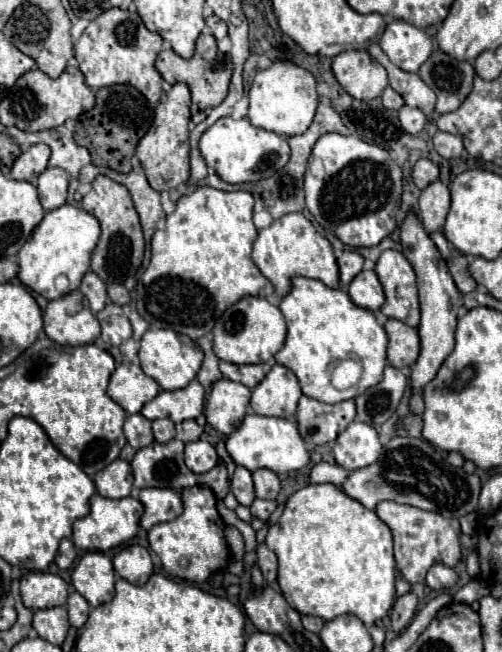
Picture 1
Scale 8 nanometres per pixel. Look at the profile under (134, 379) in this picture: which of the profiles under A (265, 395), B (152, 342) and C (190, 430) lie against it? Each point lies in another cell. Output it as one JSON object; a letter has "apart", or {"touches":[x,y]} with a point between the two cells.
{"A":"apart","B":{"touches":[148,376]},"C":"apart"}

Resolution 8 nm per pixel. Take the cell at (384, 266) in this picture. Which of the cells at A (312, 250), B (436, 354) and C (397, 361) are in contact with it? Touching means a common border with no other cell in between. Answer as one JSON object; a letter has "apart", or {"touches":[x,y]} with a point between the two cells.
{"A":"apart","B":{"touches":[416,285]},"C":{"touches":[401,321]}}

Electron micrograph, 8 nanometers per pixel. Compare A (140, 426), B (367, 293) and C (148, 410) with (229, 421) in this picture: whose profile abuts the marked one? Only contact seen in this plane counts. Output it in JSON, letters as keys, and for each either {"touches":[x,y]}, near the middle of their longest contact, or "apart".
{"A":"apart","B":"apart","C":{"touches":[204,403]}}

